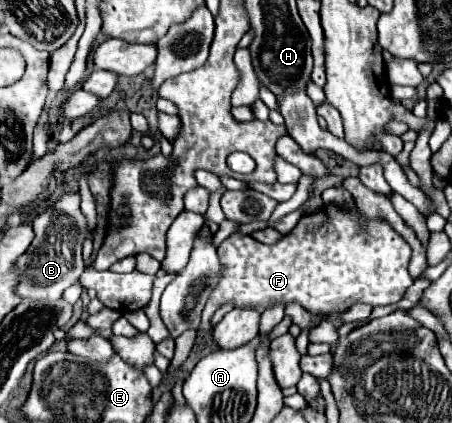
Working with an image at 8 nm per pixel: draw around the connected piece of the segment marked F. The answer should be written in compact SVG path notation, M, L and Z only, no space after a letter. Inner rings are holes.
M323 206L305 214L299 224L277 244L261 244L251 236L231 234L217 248L221 258L221 282L213 288L201 314L201 326L209 326L215 310L225 302L253 306L263 312L273 302L299 302L313 314L347 310L357 302L371 306L397 304L413 284L407 264L409 244L387 224L367 222L359 212ZM357 220L365 224L359 228Z

